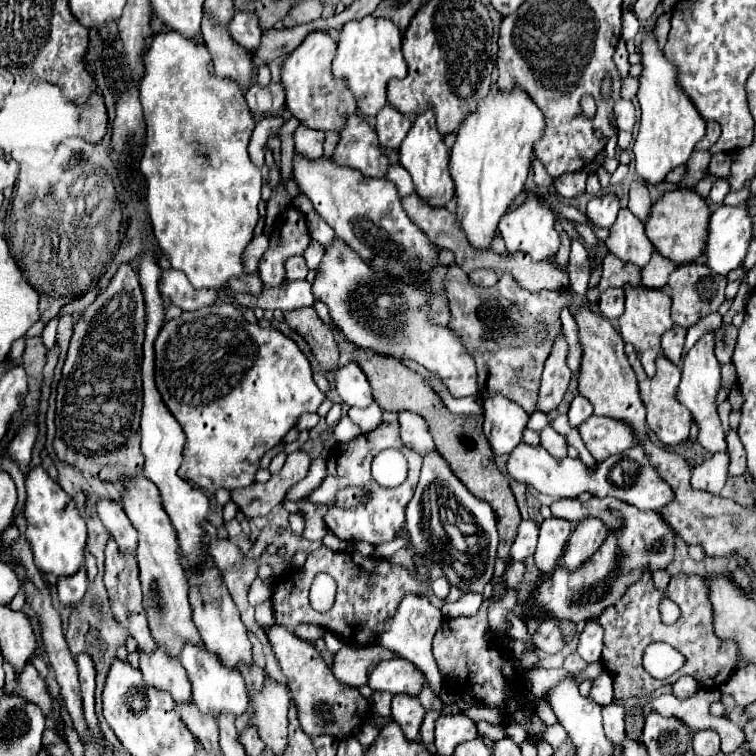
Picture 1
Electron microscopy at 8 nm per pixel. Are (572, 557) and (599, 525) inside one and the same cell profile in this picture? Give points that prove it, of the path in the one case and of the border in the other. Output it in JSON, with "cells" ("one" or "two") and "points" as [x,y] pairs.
{"cells":"one","points":[[581,539]]}

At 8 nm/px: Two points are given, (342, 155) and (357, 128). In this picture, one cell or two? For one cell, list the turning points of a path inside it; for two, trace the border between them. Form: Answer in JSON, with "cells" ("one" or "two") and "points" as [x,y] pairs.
{"cells":"one","points":[[347,138]]}

